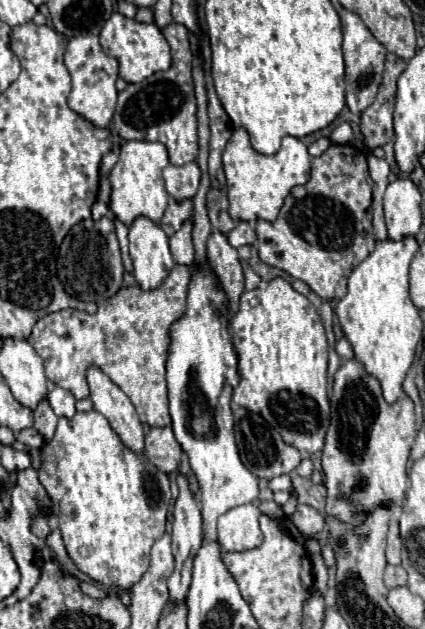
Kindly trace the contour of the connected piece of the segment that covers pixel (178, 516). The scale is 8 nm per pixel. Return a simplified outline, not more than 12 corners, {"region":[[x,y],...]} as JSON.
{"region":[[182,472],[176,476],[170,600],[184,600],[202,544],[200,508]]}

